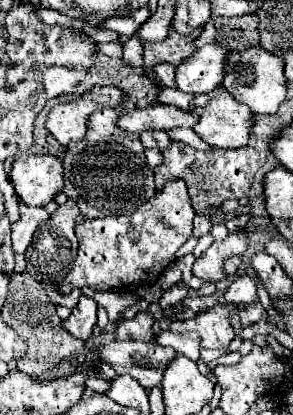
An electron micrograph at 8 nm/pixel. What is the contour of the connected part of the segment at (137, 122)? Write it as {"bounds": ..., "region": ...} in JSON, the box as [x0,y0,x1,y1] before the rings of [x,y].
{"bounds":[117,105,197,133],"region":[[[147,105],[145,109],[135,109],[135,111],[121,111],[117,125],[125,131],[131,133],[143,133],[149,129],[173,129],[173,127],[193,127],[197,121],[195,115],[173,107],[173,105]]]}

